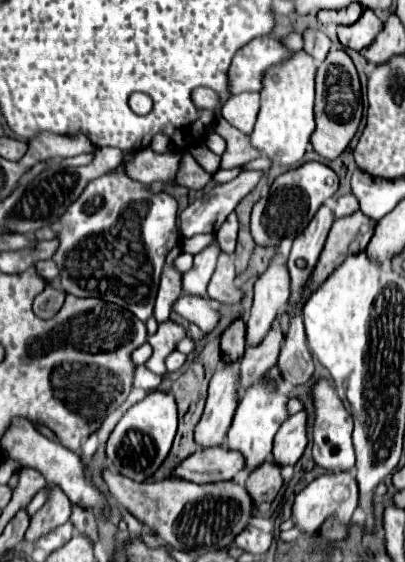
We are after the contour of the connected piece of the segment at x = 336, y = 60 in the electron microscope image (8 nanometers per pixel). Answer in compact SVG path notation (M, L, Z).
M332 49L316 73L316 131L310 137L314 151L324 159L336 159L354 133L362 119L362 93L356 67L344 49Z

